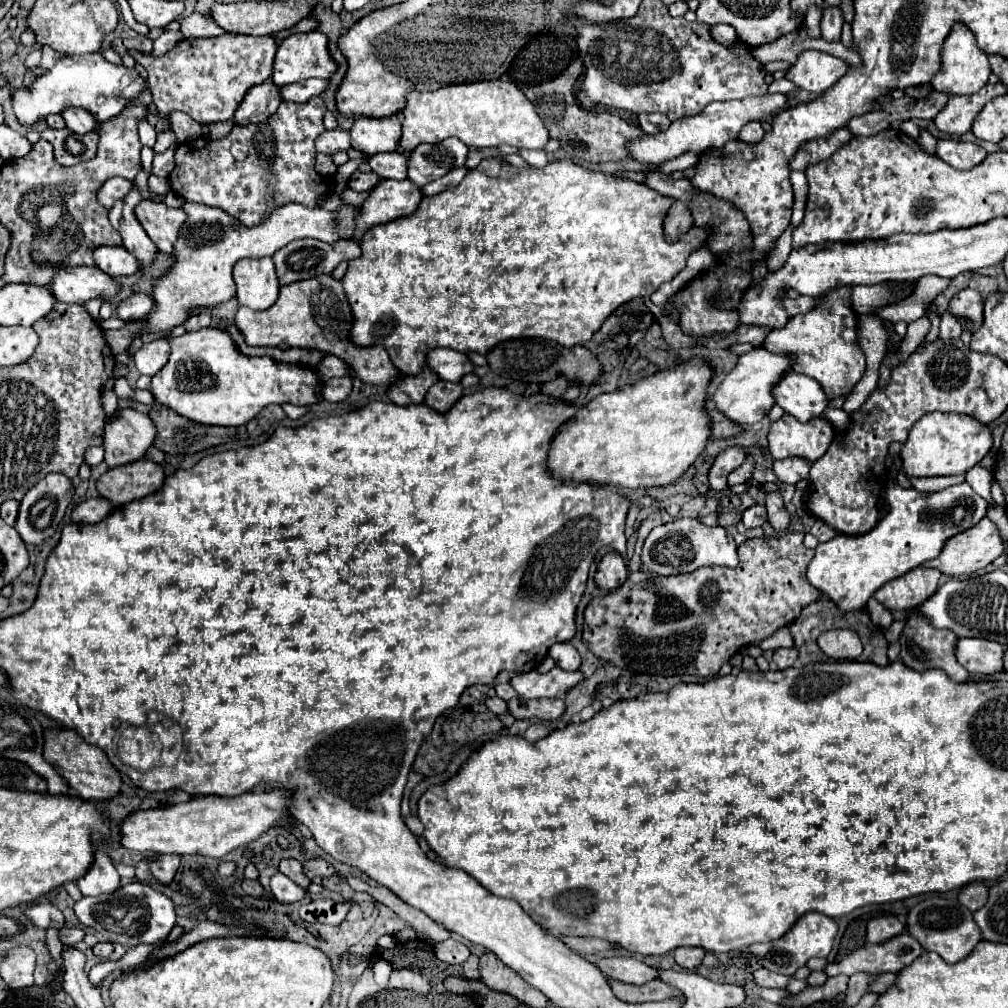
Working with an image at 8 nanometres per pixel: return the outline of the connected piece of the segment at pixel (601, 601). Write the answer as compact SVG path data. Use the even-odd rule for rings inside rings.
M782 533L780 537L746 539L738 547L738 567L706 567L686 575L656 575L634 571L614 591L594 597L584 611L582 641L600 659L620 669L646 675L700 675L714 677L728 659L750 643L770 637L780 627L790 625L800 611L820 599L820 591L806 579L806 567L814 551L804 547L804 533Z

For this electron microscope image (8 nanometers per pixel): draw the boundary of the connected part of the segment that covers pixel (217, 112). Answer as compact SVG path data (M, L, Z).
M222 33L220 37L182 39L160 57L136 49L128 53L148 71L148 89L152 93L152 103L158 109L158 117L170 121L172 111L182 111L196 123L210 125L232 119L246 91L270 77L276 49L274 37Z

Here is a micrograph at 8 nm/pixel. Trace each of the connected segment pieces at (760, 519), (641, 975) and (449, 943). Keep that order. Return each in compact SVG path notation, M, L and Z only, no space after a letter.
M752 505L742 513L742 523L746 529L762 527L766 523L766 507L764 505Z
M612 957L612 959L602 959L596 963L600 971L606 977L618 979L622 983L632 983L632 985L644 985L650 979L658 977L658 969L648 967L646 963L634 959L634 957Z
M446 939L442 943L436 943L434 945L434 953L436 953L436 957L440 961L452 963L452 965L464 963L468 959L468 955L470 955L466 945L456 945L456 939Z

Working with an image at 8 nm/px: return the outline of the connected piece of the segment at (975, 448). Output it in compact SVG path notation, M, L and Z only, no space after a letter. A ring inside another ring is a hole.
M930 413L912 427L908 441L902 445L900 459L908 477L936 477L960 475L984 459L992 447L992 435L986 425L970 415L958 413Z

